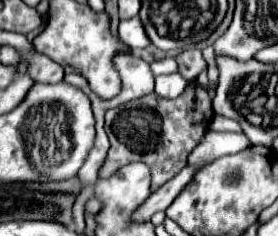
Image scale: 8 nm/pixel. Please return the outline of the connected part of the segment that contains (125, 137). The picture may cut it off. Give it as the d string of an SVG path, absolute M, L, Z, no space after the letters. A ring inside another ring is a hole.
M190 81L186 91L176 99L160 99L154 93L130 101L106 113L106 133L110 137L110 151L100 169L100 177L110 177L122 165L142 161L152 171L152 191L160 189L170 177L188 165L188 155L202 141L214 117L212 99L196 81ZM154 99L154 109L152 109Z

